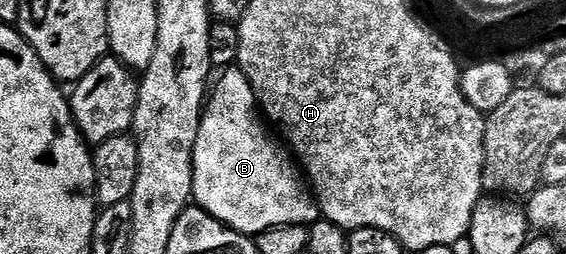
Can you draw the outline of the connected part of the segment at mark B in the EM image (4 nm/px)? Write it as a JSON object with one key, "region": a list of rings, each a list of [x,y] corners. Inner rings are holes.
{"region":[[[227,68],[220,74],[223,75],[220,76],[219,83],[216,86],[214,83],[206,99],[203,119],[197,132],[197,144],[193,156],[194,201],[205,213],[212,214],[230,230],[238,230],[240,234],[248,236],[257,236],[278,226],[310,227],[321,217],[319,204],[308,195],[308,199],[303,195],[305,182],[296,159],[278,141],[275,143],[271,139],[272,131],[261,117],[261,107],[256,102],[253,88],[243,75],[243,71],[238,68]]]}

